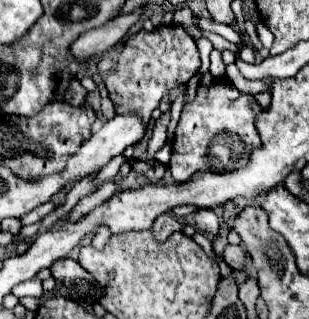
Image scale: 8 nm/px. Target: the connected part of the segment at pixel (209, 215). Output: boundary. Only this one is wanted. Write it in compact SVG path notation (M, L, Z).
M197 210L193 214L193 228L197 232L203 232L203 234L217 234L219 230L219 222L217 222L217 214L213 210Z

